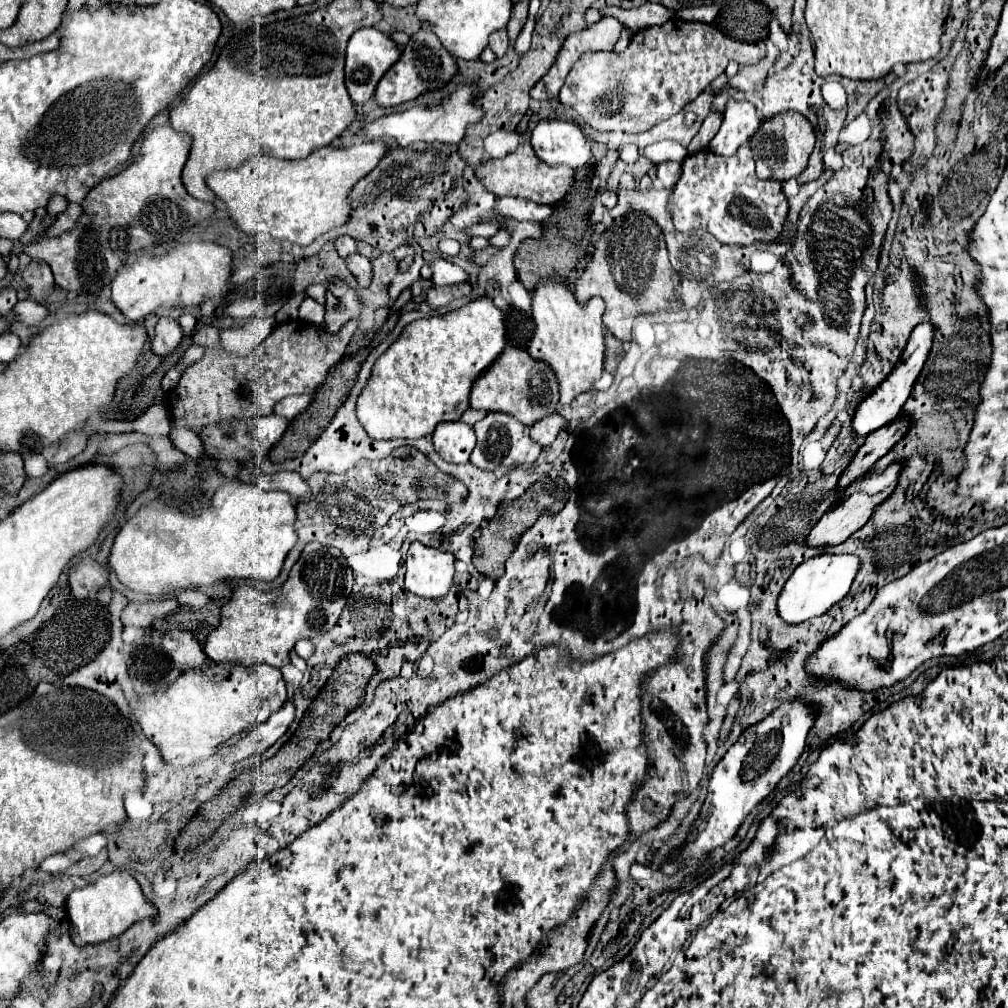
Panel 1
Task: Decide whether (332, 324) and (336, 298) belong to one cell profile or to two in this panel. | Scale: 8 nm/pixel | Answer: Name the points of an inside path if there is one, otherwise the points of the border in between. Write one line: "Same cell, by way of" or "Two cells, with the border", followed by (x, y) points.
Same cell, by way of (330, 311)

